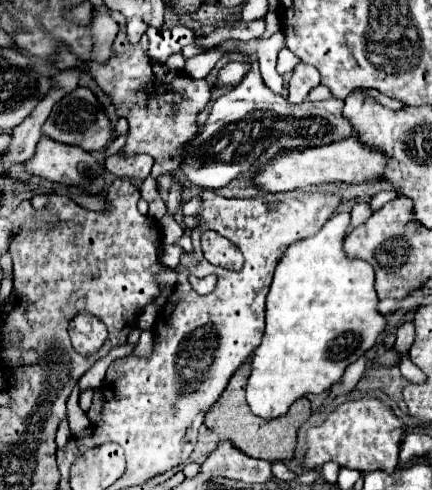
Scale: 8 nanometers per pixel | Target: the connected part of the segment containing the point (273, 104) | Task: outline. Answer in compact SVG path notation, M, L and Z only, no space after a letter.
M257 62L257 76L255 70L249 70L249 74L235 90L223 94L213 102L203 132L199 132L187 146L181 170L195 186L209 190L223 188L237 174L249 170L255 158L259 158L271 142L279 142L283 150L303 150L353 136L355 132L343 118L341 108L343 100L339 98L289 104L287 98L265 86Z

